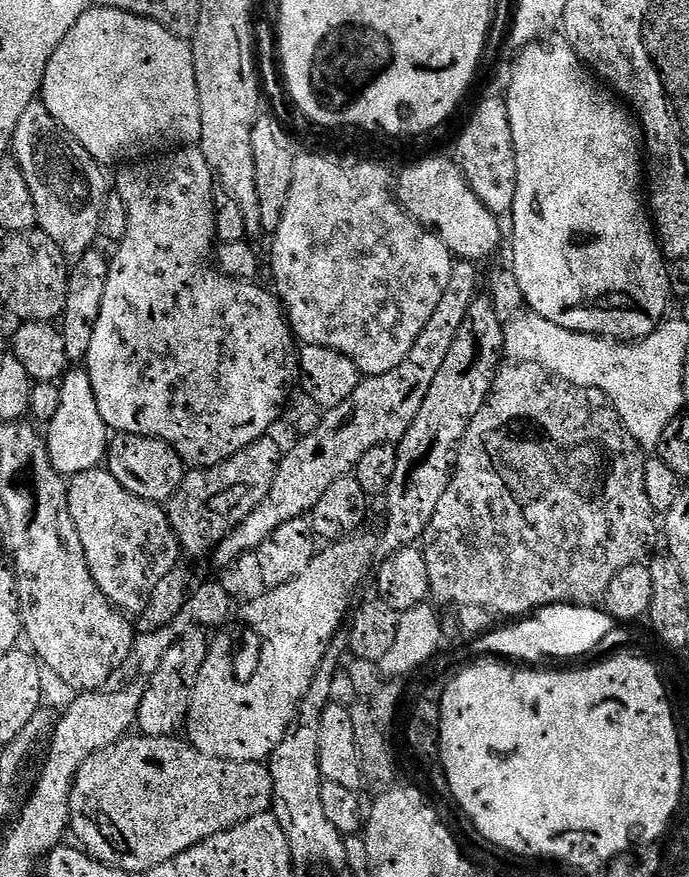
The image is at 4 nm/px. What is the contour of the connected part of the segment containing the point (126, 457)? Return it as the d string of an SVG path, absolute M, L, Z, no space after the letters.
M129 432L111 437L106 448L106 467L110 474L114 474L114 478L118 478L118 482L122 482L122 486L126 486L126 490L130 490L130 494L157 502L171 501L182 486L186 471L185 462L176 453L174 446L153 436L139 436Z

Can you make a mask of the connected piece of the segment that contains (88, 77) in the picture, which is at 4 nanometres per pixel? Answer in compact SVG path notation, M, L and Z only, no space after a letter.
M90 6L86 9L82 18L78 18L78 22L74 22L70 34L66 34L66 38L62 38L58 50L54 50L54 54L46 66L39 99L46 106L46 110L50 110L50 114L54 114L54 118L62 127L78 142L82 142L82 150L86 150L86 154L90 154L90 158L97 160L101 166L109 166L108 164L123 166L129 162L139 162L145 158L155 157L157 154L167 154L177 148L196 146L199 145L202 134L202 106L198 98L198 78L194 70L194 54L191 43L185 37L170 34L170 30L166 30L166 26L158 26L158 22L154 22L150 18L142 18L138 14L130 14L126 10L114 10L99 6Z

